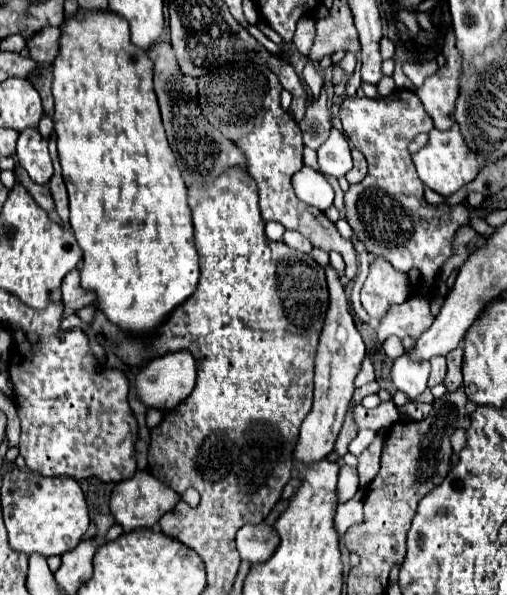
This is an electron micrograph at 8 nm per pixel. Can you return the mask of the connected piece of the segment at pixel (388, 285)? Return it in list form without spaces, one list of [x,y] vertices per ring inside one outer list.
[[[375,258],[361,288],[361,304],[373,320],[381,320],[395,302],[405,302],[411,290],[405,274],[399,274],[387,260]]]

